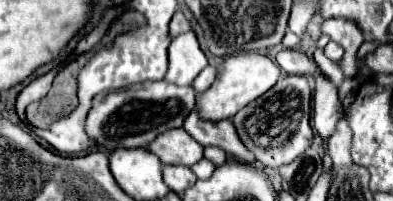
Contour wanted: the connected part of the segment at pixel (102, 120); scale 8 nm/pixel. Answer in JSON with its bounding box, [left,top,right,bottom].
[85,66,215,154]

